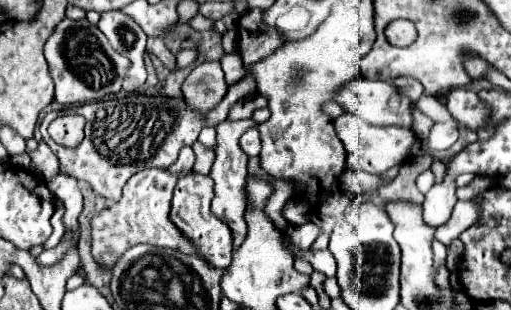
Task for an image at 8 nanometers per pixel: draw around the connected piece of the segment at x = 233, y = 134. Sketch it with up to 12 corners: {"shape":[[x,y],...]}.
{"shape":[[253,120],[221,122],[211,166],[211,212],[245,240],[247,156],[239,136]]}

